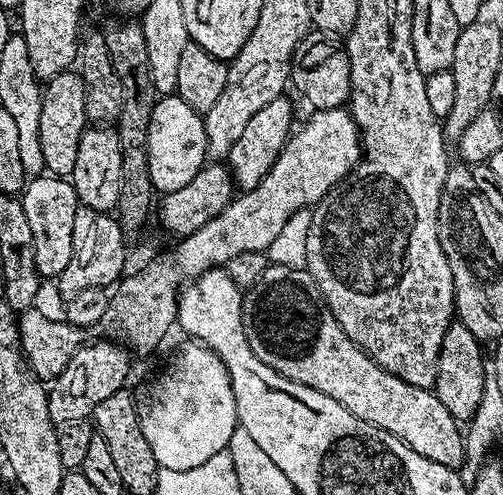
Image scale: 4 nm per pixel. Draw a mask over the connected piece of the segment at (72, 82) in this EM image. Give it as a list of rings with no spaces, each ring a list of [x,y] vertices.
[[[80,73],[56,74],[44,83],[39,112],[39,148],[43,152],[45,170],[53,176],[72,175],[75,155],[79,152],[79,140],[87,129],[84,114],[84,80]]]

